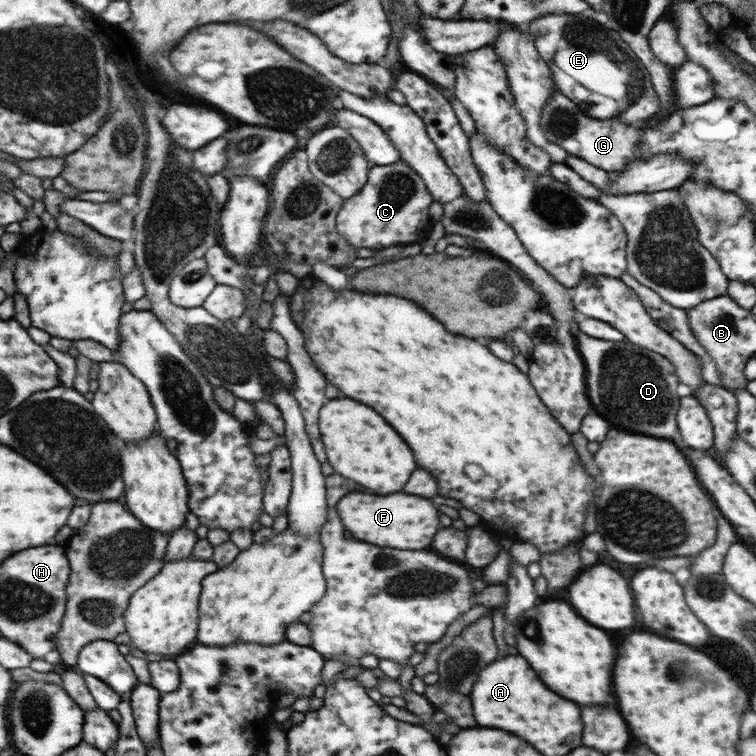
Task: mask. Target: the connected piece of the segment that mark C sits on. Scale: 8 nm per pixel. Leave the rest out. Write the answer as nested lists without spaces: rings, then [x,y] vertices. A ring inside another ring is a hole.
[[[395,162],[387,166],[375,165],[371,182],[363,185],[359,198],[347,198],[337,214],[337,231],[351,246],[377,251],[393,244],[407,244],[425,240],[431,232],[429,204],[433,202],[425,183],[407,164]]]

